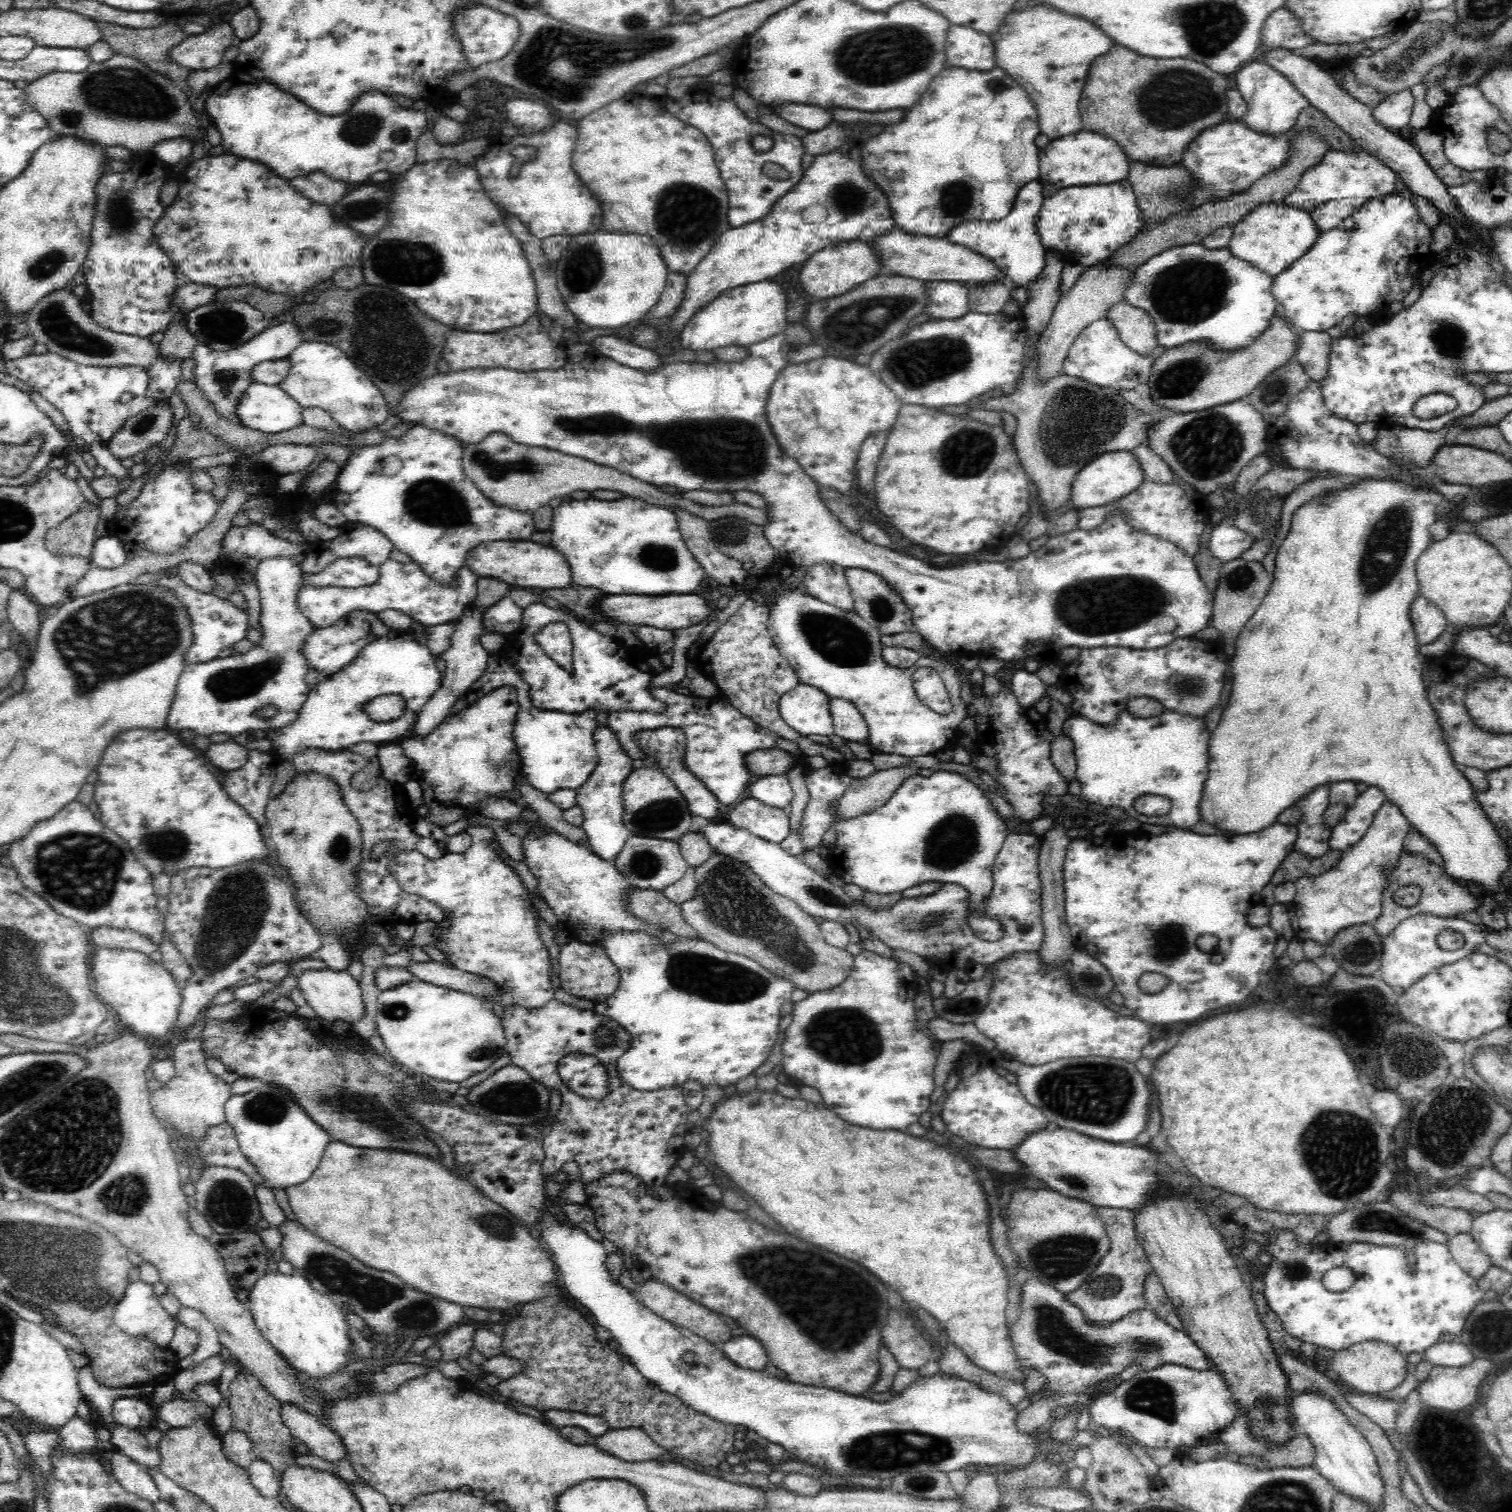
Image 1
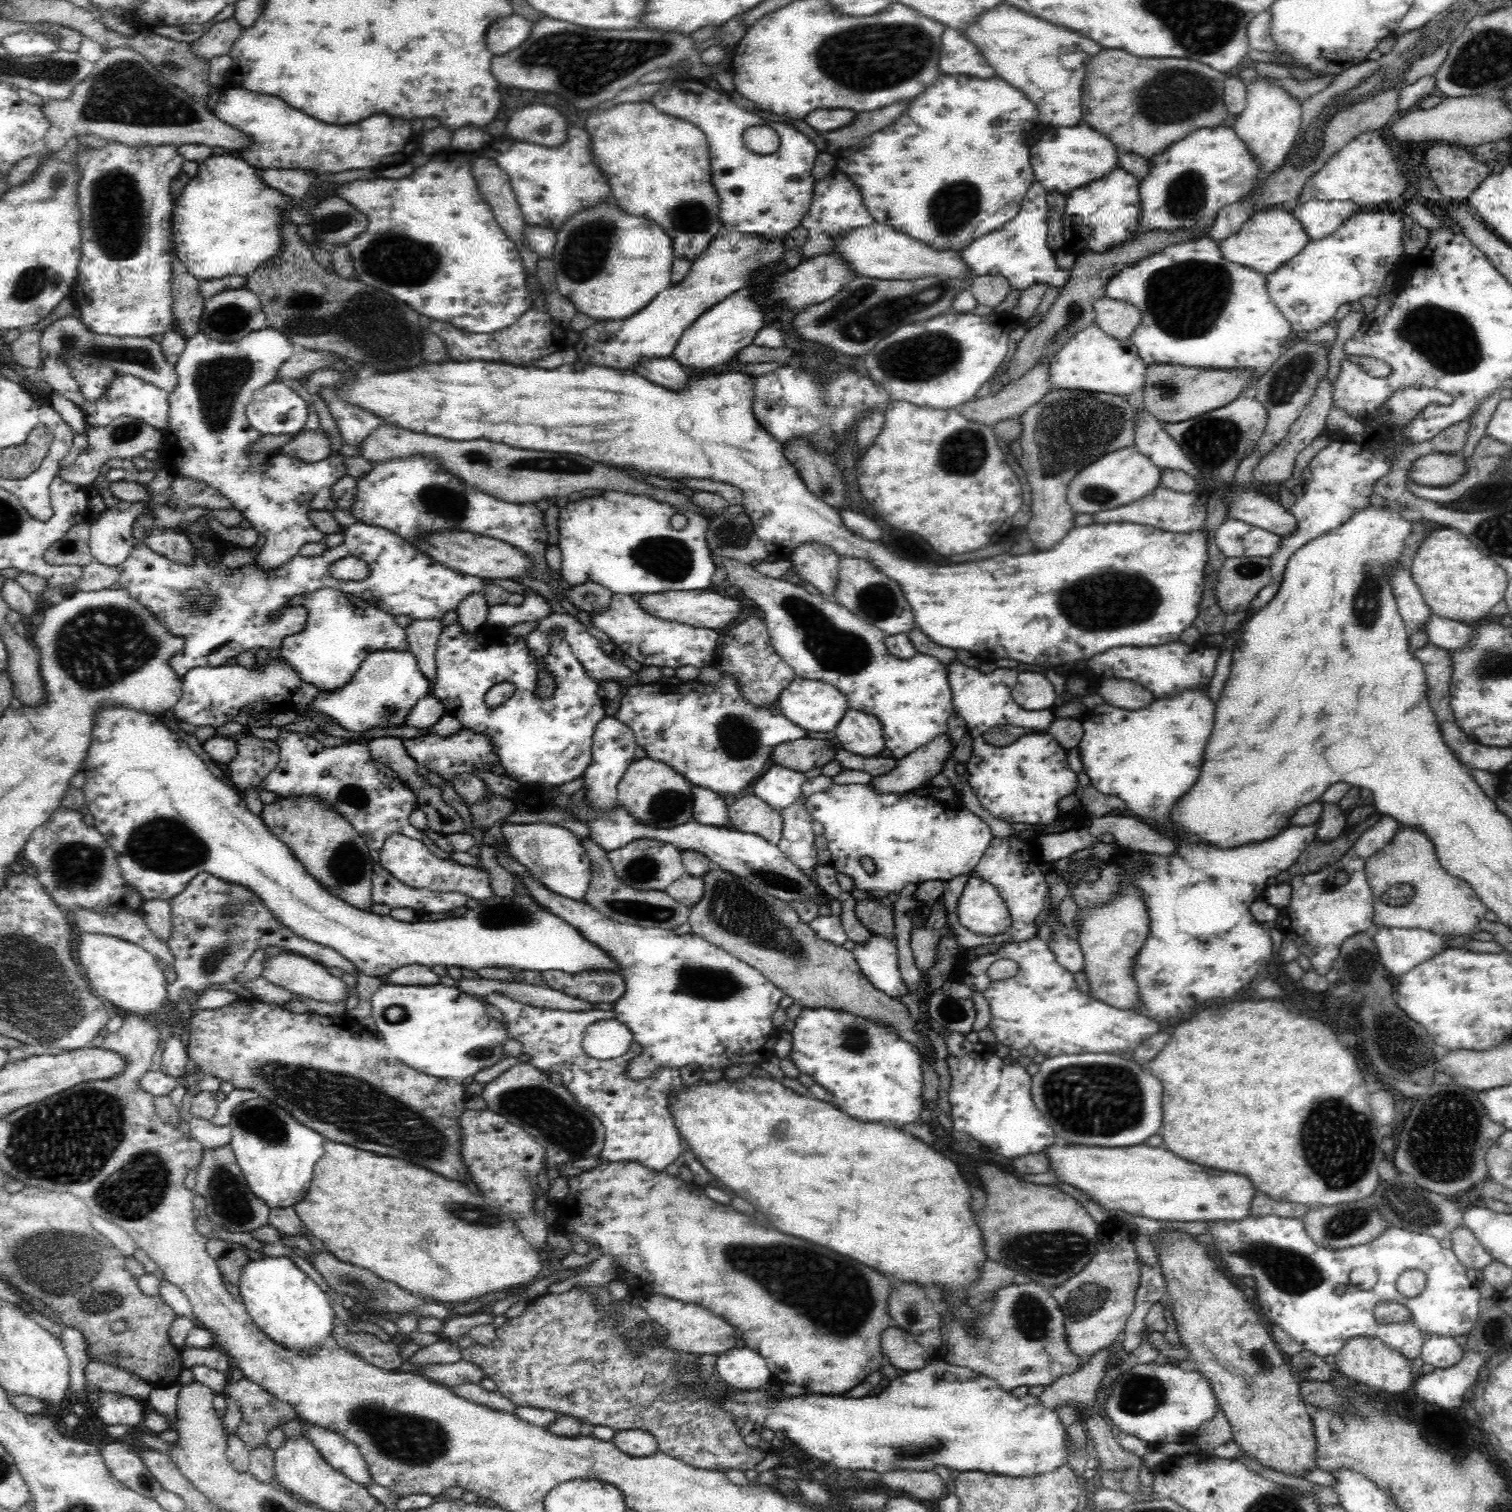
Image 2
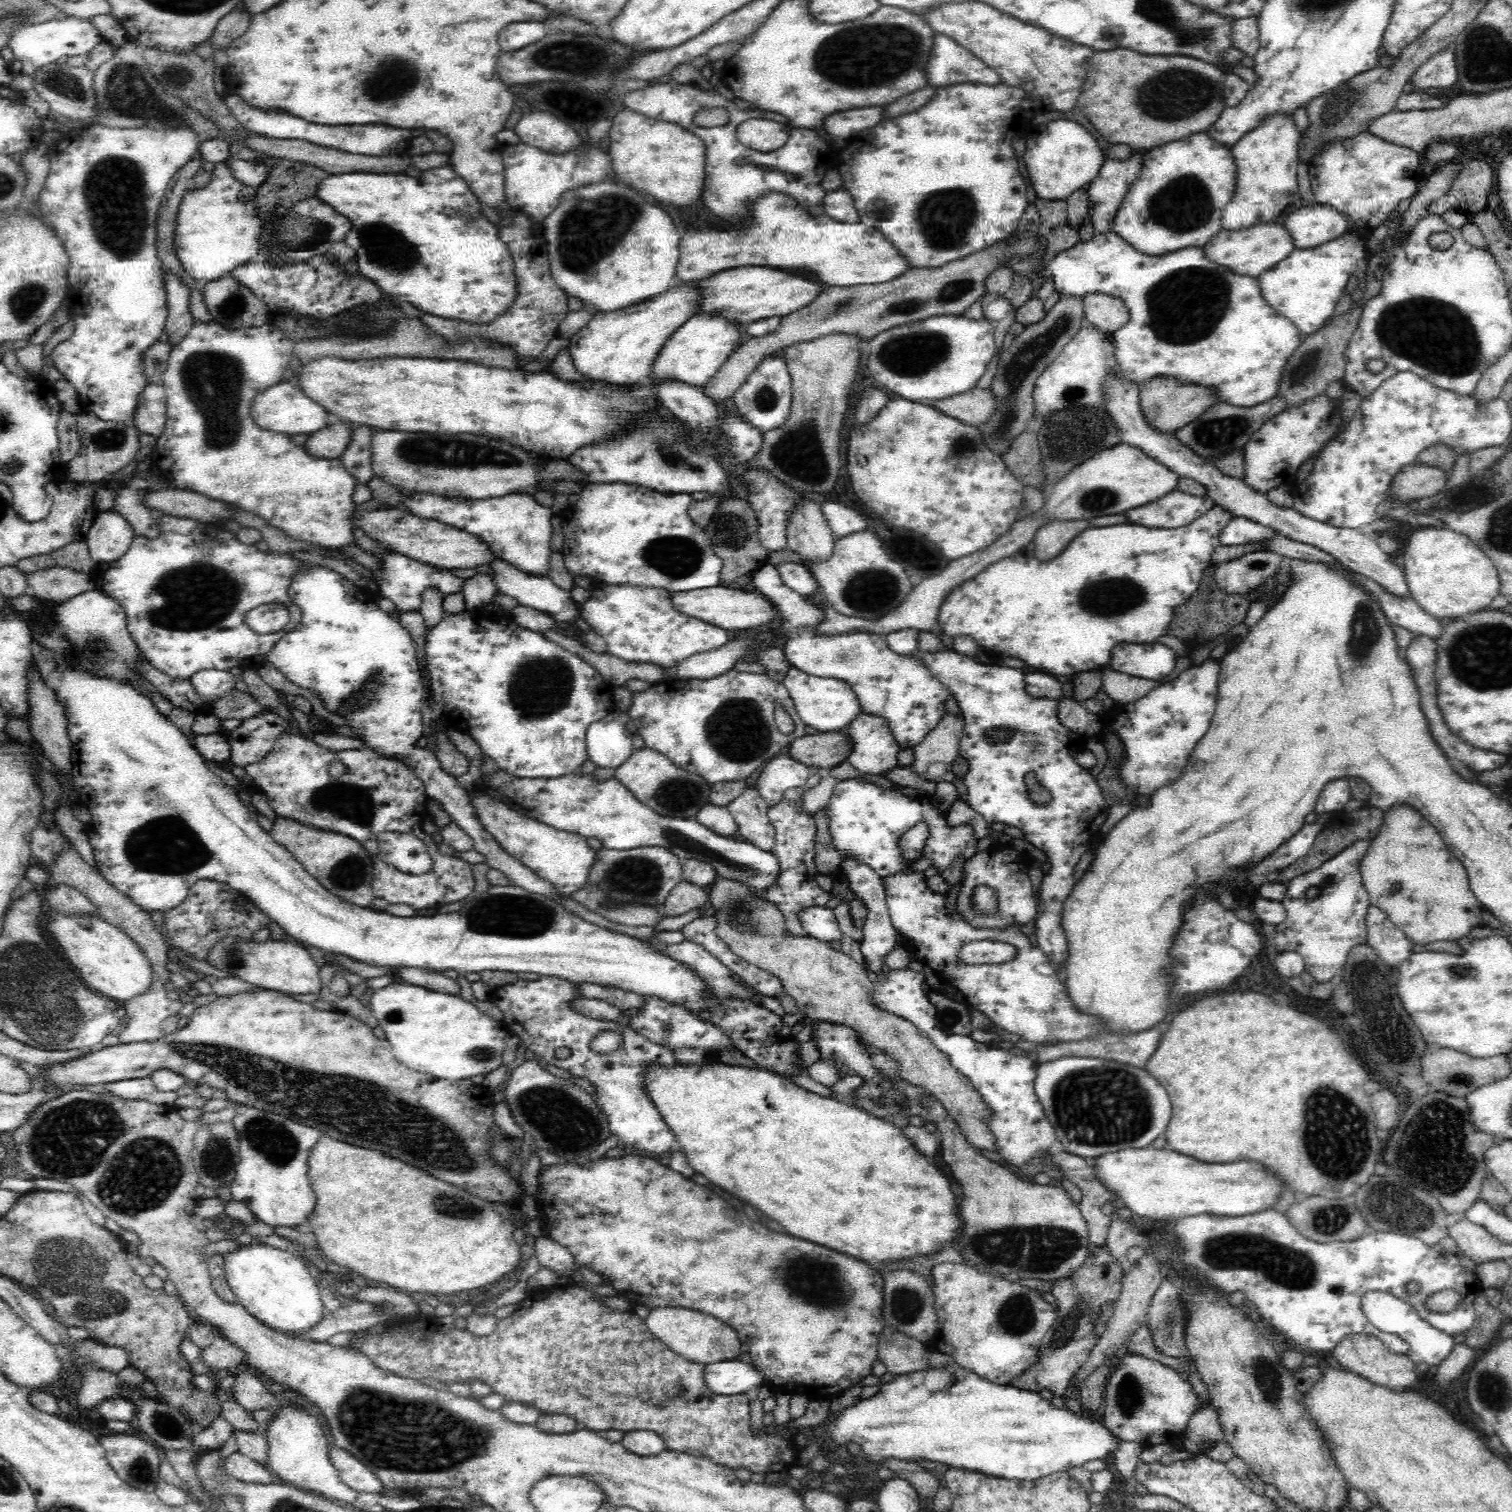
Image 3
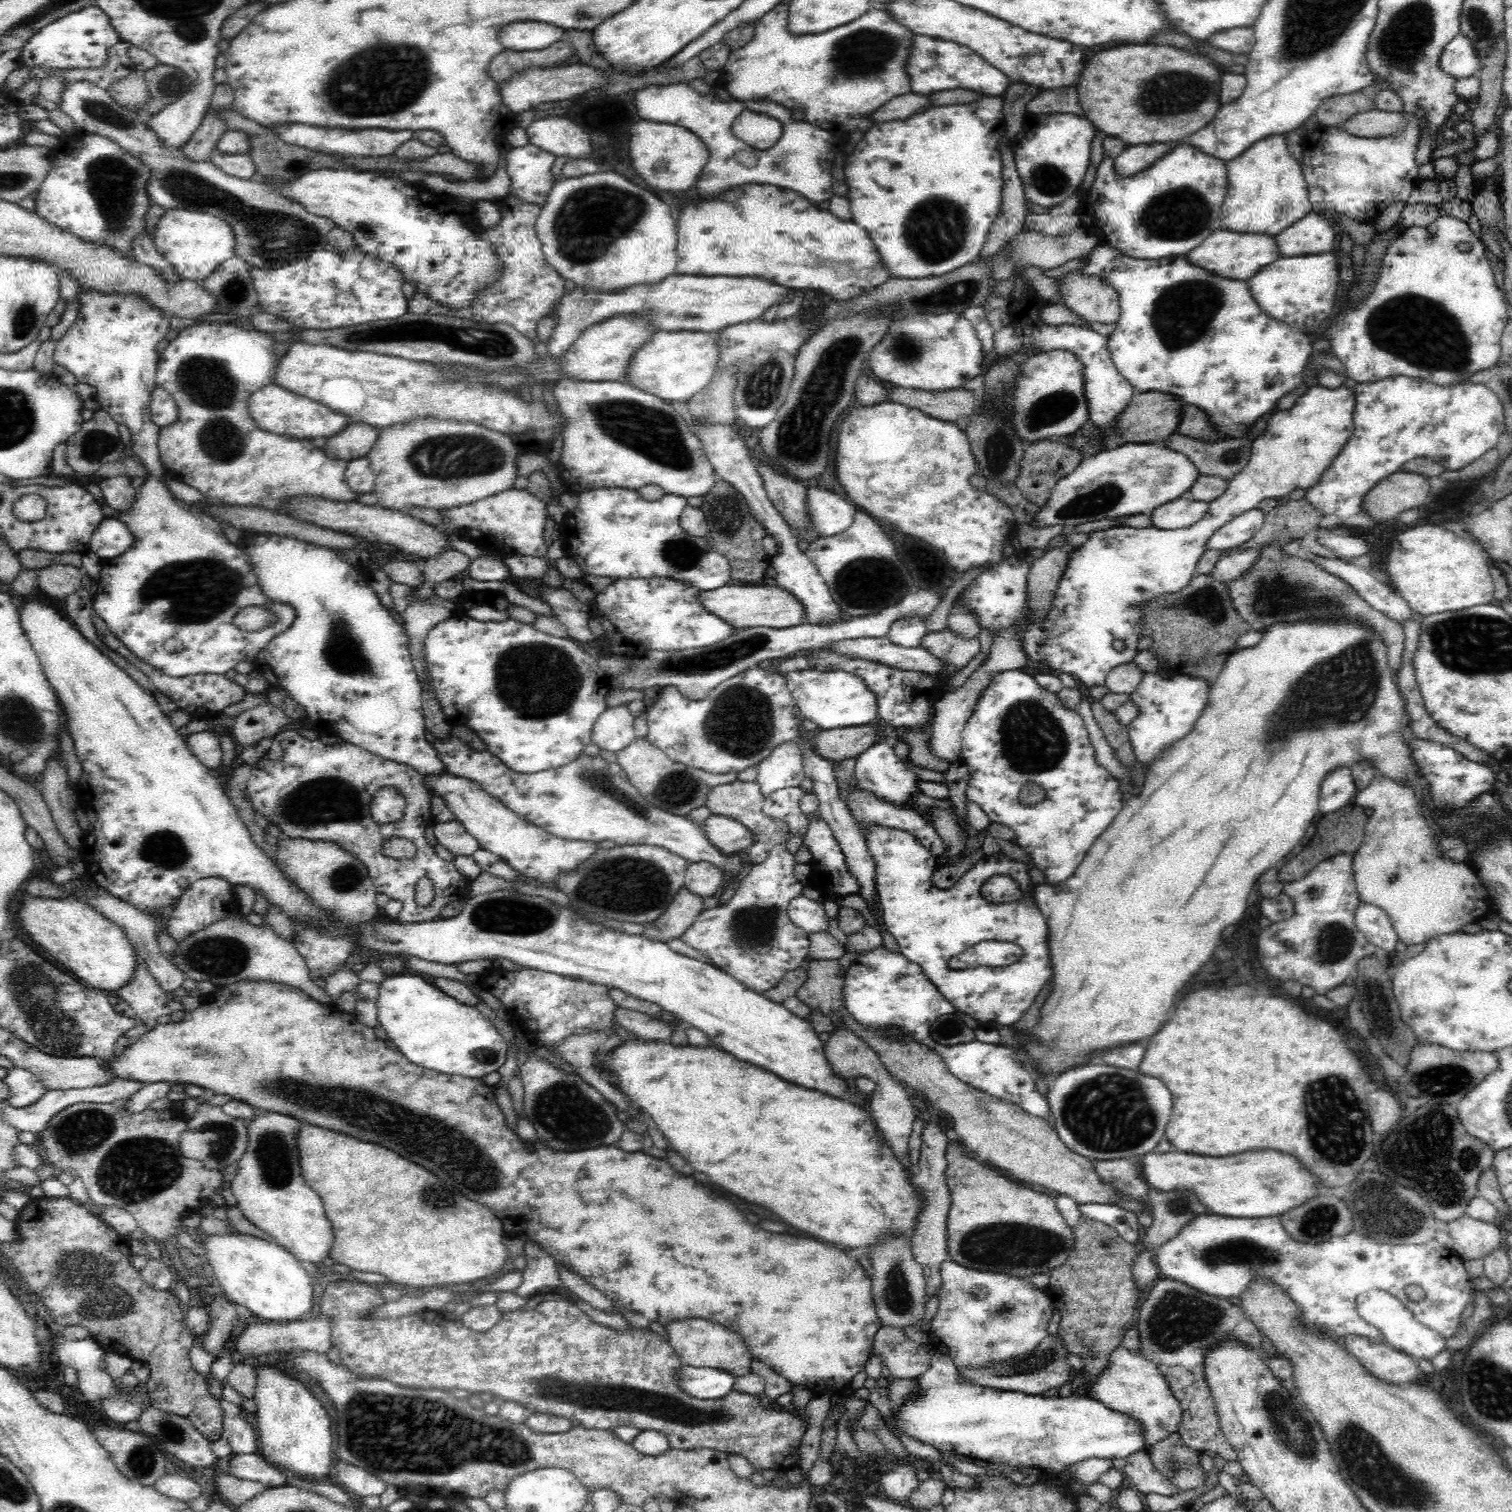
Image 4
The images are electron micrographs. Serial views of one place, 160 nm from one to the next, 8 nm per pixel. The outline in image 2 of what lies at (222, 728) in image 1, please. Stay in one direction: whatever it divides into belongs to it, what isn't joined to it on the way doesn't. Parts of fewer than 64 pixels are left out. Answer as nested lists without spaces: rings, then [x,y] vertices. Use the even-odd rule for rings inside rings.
[[[270,326],[249,333],[243,340],[236,342],[212,340],[199,331],[192,340],[186,341],[184,352],[175,366],[177,385],[169,393],[169,423],[164,432],[165,439],[162,445],[163,464],[171,468],[176,478],[178,476],[195,478],[218,490],[232,503],[233,508],[240,510],[244,523],[250,524],[258,534],[264,534],[253,563],[266,570],[278,570],[286,562],[293,560],[304,544],[322,541],[324,534],[308,522],[308,512],[310,510],[332,512],[334,508],[338,510],[334,500],[330,500],[330,490],[334,482],[346,476],[344,459],[340,454],[330,455],[330,458],[310,464],[296,457],[276,454],[276,451],[270,451],[270,454],[246,456],[248,444],[256,442],[261,434],[251,427],[245,408],[255,391],[276,381],[276,372],[280,364],[288,360],[294,352],[292,341]],[[282,657],[266,658],[254,662],[252,666],[224,665],[216,667],[198,666],[192,668],[181,678],[182,688],[180,700],[170,709],[172,718],[196,728],[209,726],[220,728],[248,708],[248,718],[270,720],[280,714],[294,711],[292,697],[297,688],[303,684],[293,666]]]

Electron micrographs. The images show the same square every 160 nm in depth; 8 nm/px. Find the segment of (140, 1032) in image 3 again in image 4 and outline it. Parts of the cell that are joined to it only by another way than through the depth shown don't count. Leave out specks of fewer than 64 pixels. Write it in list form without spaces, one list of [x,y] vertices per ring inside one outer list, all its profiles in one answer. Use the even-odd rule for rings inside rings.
[[[137,956],[133,979],[114,992],[114,995],[127,1002],[136,1013],[138,1023],[144,1024],[148,1033],[159,1025],[157,1021],[160,1017],[170,1016],[181,1010],[179,999],[164,1002],[164,993],[158,981],[150,974],[144,959]]]

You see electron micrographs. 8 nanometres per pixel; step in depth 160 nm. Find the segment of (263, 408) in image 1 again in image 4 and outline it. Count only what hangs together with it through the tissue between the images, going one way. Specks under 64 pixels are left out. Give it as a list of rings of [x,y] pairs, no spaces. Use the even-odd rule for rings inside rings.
[[[270,384],[254,392],[249,396],[248,408],[251,417],[262,430],[288,439],[312,439],[318,436],[328,438],[338,434],[350,422],[343,413],[332,411],[323,404],[310,400],[307,396],[290,392],[279,384]]]

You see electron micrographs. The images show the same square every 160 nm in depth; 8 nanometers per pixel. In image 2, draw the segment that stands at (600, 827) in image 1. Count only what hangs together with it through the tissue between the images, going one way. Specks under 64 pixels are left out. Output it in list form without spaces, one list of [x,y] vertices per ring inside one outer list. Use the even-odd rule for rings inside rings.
[[[606,715],[596,725],[592,740],[592,762],[583,774],[582,787],[585,788],[583,800],[586,800],[586,803],[596,812],[600,812],[601,810],[612,809],[614,805],[618,804],[617,788],[620,779],[628,770],[629,764],[634,761],[637,746],[632,729],[623,721],[616,720],[610,715]]]

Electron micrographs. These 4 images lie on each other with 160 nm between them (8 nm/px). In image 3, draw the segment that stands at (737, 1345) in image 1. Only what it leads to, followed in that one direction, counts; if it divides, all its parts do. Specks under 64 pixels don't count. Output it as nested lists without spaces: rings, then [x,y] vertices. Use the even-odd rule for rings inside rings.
[[[739,1359],[720,1360],[707,1364],[704,1369],[705,1384],[716,1395],[732,1396],[766,1385],[763,1372],[751,1362]]]

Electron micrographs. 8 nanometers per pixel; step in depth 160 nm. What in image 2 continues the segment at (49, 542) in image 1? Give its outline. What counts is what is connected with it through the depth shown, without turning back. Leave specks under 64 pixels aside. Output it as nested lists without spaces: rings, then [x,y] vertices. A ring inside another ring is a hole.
[[[88,521],[78,522],[56,540],[44,554],[50,565],[77,565],[82,568],[95,561],[90,551],[90,525]]]

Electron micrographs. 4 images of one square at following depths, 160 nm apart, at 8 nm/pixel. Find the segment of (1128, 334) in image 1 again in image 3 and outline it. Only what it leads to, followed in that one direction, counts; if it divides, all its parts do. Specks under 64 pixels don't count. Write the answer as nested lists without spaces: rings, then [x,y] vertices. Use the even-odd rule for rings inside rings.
[[[1089,293],[1083,298],[1087,324],[1096,326],[1100,331],[1114,333],[1129,321],[1129,310],[1124,301],[1114,295]]]

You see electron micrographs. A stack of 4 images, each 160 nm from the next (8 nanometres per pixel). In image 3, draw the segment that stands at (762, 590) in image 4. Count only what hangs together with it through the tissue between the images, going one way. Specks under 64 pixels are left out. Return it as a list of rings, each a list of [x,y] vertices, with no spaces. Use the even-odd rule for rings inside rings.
[[[718,585],[710,588],[701,588],[696,591],[688,591],[688,592],[676,592],[671,594],[671,604],[674,606],[676,610],[679,610],[684,616],[695,617],[698,620],[707,621],[708,624],[713,624],[718,628],[723,628],[726,630],[746,630],[746,628],[756,628],[756,626],[760,626],[760,624],[768,624],[768,622],[772,622],[772,620],[776,619],[779,614],[776,613],[775,606],[771,604],[770,601],[767,600],[766,597],[761,596],[760,594],[756,594],[756,591],[749,590],[748,592],[740,592],[740,590],[732,590],[732,586],[722,586]]]

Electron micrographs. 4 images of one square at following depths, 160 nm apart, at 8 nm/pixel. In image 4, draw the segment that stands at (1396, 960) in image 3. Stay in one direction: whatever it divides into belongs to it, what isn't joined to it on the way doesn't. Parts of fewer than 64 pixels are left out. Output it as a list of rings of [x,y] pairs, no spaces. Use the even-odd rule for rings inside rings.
[[[1360,903],[1355,912],[1355,923],[1360,932],[1378,949],[1397,952],[1399,936],[1392,926],[1388,914],[1373,904]]]

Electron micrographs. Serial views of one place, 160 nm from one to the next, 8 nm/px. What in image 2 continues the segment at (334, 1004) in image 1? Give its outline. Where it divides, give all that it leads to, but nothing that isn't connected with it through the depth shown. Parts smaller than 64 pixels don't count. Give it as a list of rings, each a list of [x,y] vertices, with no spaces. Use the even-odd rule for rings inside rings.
[[[282,952],[271,959],[265,959],[264,970],[261,976],[268,982],[272,982],[272,984],[292,992],[292,994],[306,996],[306,998],[318,1000],[318,1002],[344,1002],[346,1004],[351,996],[351,988],[342,981],[341,977],[330,974],[324,965],[297,953]]]

